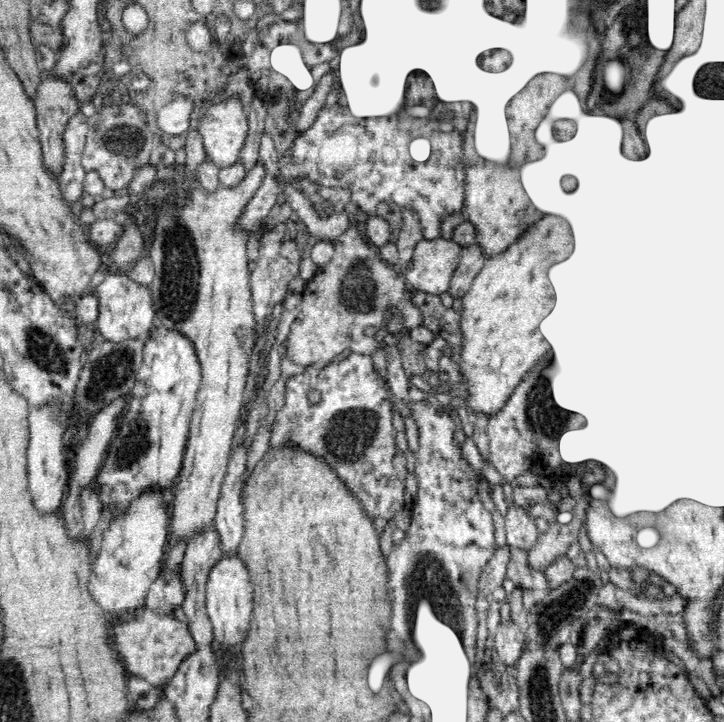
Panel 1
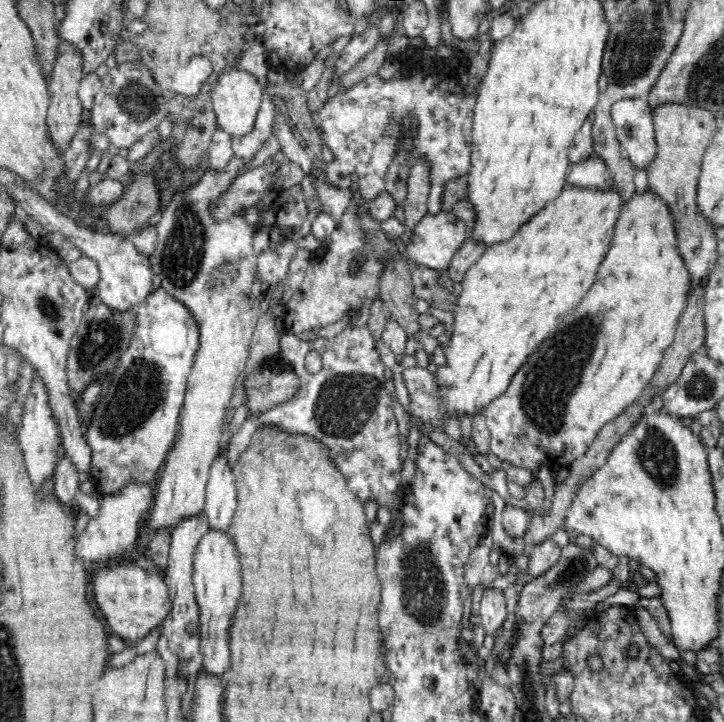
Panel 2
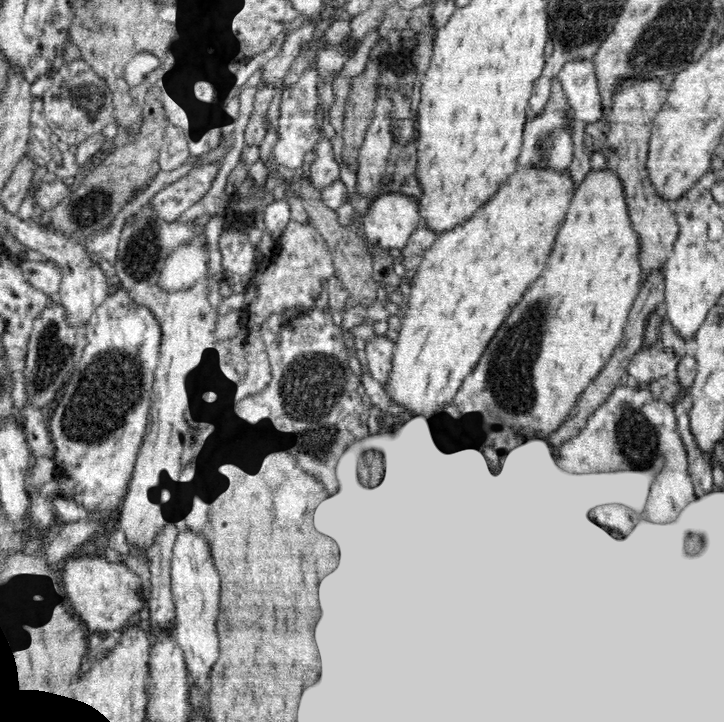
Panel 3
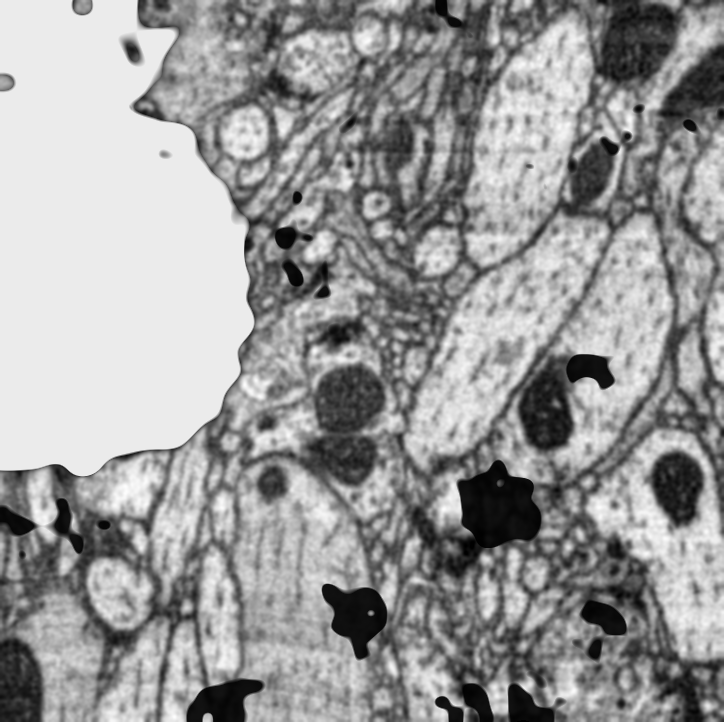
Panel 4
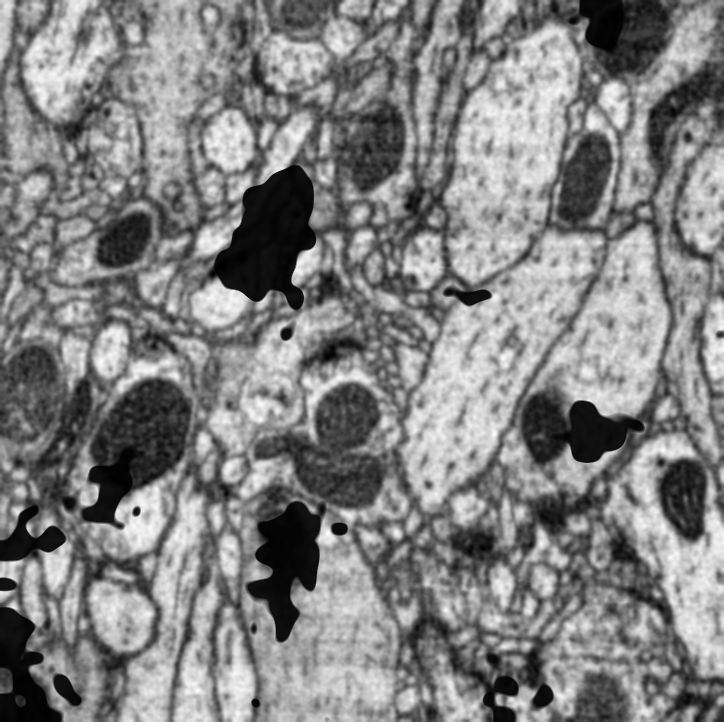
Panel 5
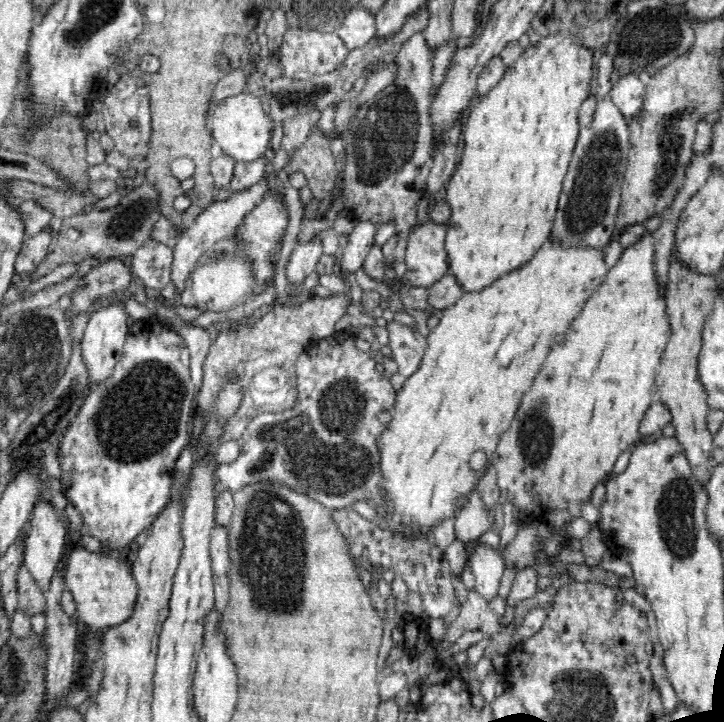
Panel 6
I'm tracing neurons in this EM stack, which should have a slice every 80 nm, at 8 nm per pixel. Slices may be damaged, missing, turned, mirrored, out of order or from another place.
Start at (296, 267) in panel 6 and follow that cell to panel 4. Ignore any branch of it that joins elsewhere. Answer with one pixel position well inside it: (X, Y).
(325, 241)

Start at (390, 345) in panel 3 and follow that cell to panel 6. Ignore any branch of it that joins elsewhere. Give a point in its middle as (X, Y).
(408, 346)

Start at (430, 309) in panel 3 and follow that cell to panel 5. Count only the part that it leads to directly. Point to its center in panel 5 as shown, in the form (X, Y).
(492, 342)

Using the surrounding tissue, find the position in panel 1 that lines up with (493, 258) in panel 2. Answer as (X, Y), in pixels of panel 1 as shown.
(489, 282)

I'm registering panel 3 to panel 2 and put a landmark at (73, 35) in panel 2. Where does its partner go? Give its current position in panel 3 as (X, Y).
(18, 35)

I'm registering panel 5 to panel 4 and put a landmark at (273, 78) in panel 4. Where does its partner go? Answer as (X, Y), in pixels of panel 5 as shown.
(250, 75)

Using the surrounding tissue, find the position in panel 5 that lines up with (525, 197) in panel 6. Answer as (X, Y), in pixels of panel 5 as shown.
(517, 200)

